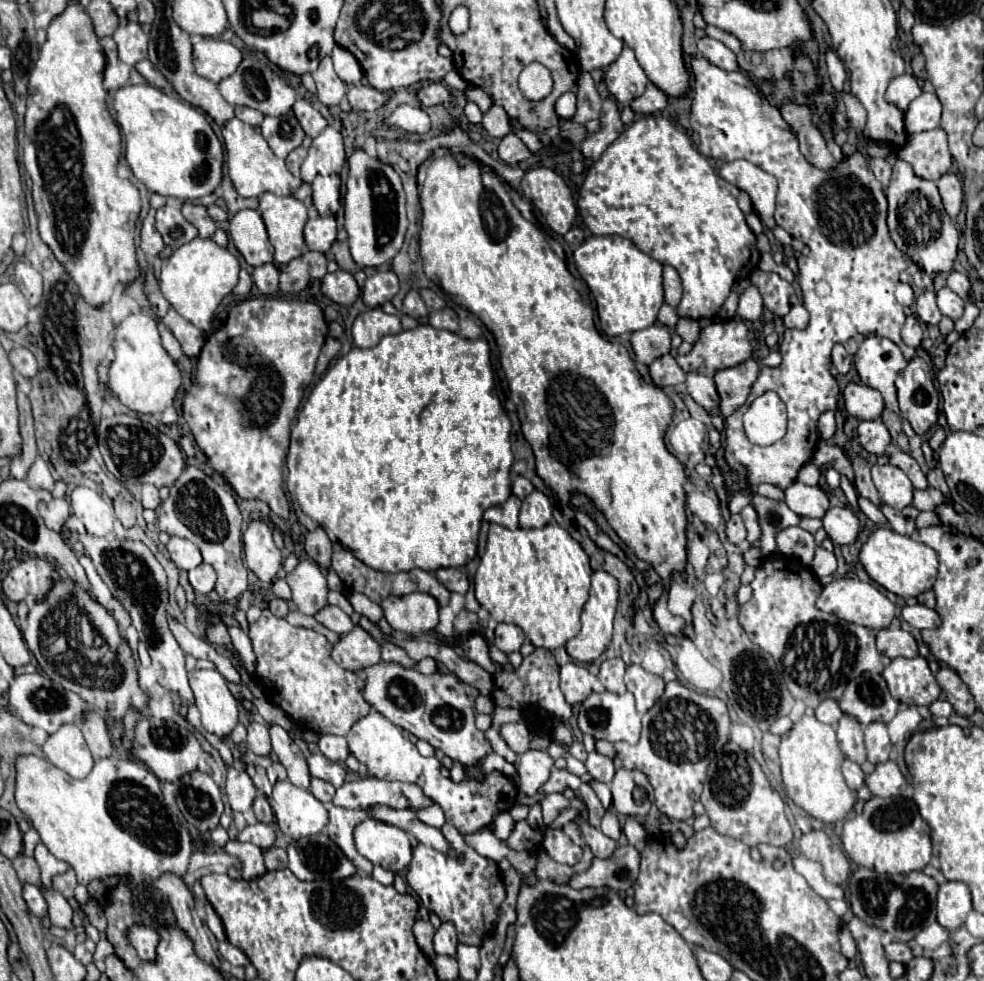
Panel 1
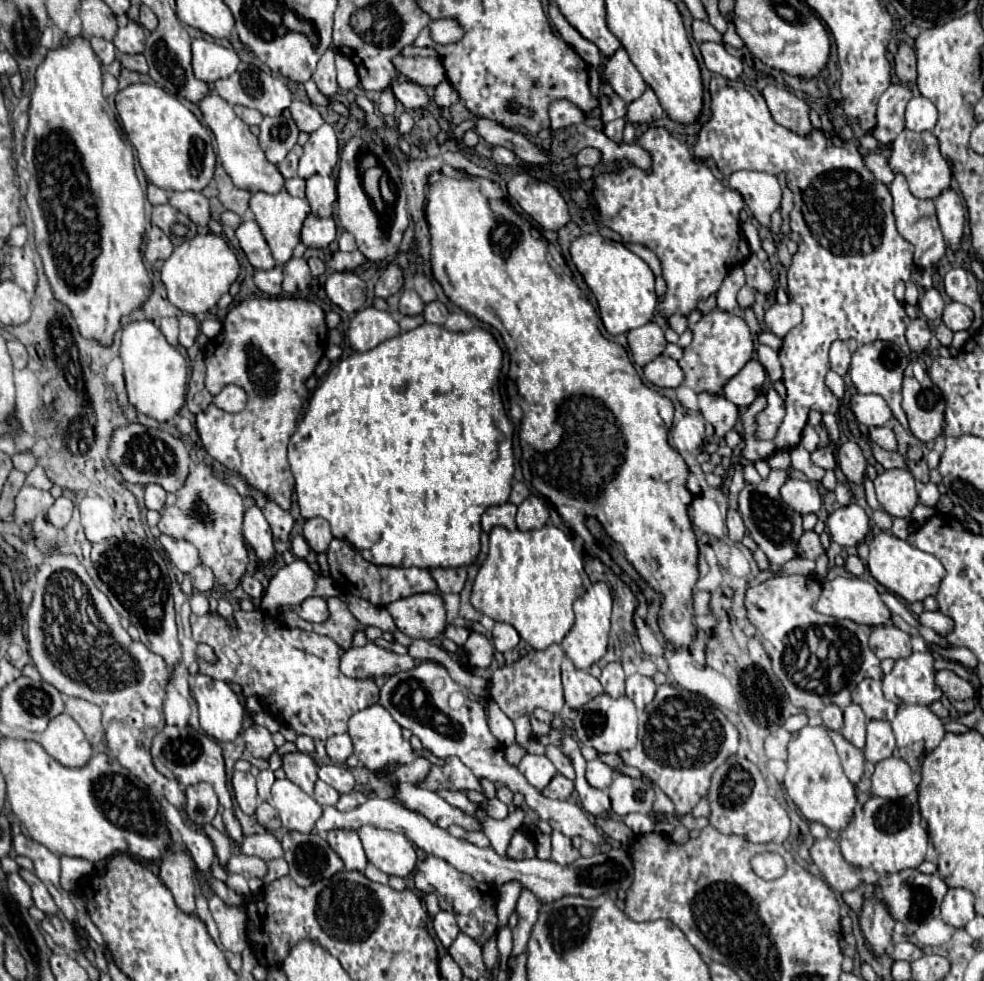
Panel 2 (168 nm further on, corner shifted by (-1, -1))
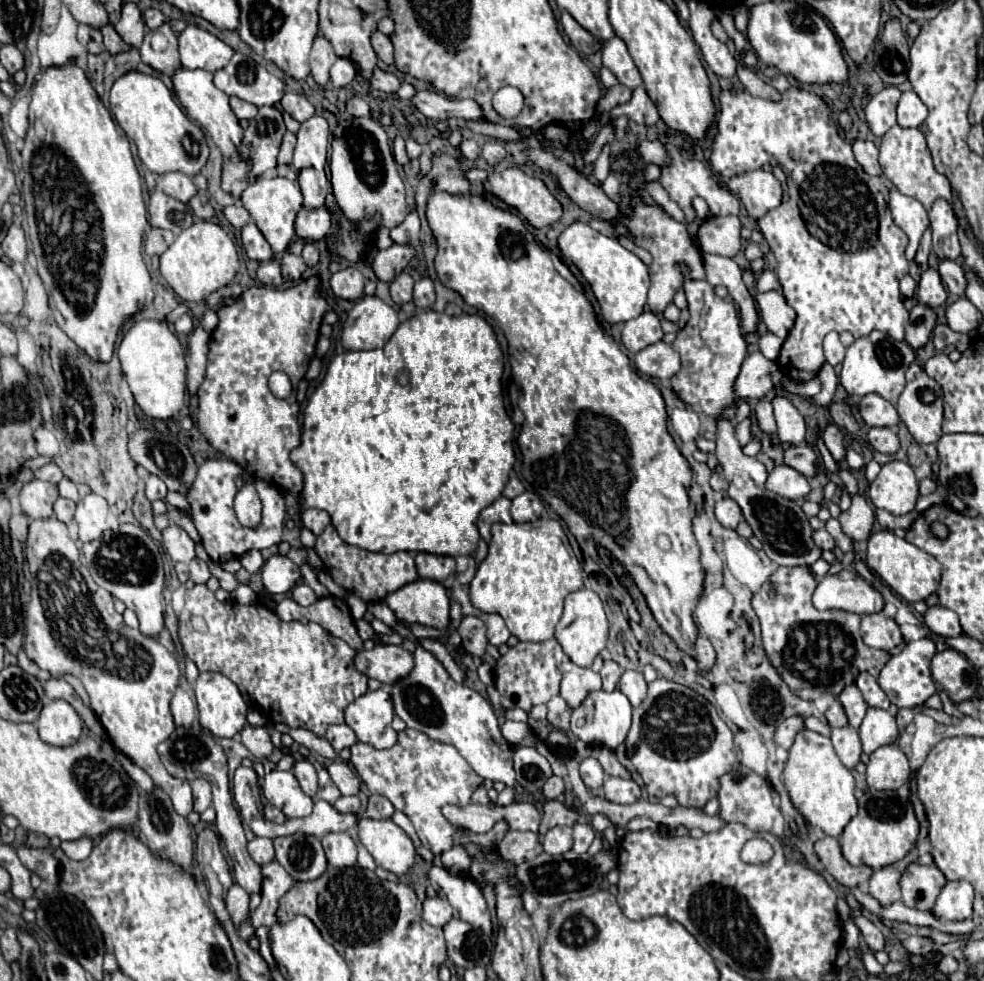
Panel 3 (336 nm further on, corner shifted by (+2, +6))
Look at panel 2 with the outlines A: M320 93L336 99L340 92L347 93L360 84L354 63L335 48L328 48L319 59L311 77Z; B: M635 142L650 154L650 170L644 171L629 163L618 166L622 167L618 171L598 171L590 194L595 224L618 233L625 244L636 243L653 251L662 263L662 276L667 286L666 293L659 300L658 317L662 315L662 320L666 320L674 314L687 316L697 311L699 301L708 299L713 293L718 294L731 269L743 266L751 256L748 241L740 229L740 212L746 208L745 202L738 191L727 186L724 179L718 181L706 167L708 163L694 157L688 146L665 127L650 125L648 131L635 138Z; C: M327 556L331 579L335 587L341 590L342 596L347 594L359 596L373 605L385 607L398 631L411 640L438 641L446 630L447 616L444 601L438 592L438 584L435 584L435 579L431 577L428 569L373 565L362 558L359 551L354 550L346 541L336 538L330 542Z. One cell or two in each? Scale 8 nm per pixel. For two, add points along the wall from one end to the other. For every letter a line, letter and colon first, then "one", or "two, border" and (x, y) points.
A: two, border (336, 51), (334, 53), (334, 65), (337, 85), (340, 91)
B: one
C: two, border (437, 592), (415, 592), (393, 600), (384, 606)

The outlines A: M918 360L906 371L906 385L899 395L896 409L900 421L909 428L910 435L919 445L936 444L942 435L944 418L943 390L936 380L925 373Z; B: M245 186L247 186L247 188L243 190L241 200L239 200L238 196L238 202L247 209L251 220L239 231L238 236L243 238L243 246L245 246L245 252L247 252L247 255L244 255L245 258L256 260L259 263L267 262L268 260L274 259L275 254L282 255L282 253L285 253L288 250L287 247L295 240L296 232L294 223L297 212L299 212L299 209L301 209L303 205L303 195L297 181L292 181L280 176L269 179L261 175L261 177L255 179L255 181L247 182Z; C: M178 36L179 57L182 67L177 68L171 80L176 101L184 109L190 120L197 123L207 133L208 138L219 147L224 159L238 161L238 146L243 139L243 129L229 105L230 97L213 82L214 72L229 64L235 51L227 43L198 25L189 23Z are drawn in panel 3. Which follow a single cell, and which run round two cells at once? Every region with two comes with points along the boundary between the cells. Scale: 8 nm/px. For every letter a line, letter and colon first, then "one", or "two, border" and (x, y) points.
A: one
B: two, border (251, 219), (270, 245), (274, 254)
C: two, border (182, 67), (189, 69), (202, 68), (213, 73)

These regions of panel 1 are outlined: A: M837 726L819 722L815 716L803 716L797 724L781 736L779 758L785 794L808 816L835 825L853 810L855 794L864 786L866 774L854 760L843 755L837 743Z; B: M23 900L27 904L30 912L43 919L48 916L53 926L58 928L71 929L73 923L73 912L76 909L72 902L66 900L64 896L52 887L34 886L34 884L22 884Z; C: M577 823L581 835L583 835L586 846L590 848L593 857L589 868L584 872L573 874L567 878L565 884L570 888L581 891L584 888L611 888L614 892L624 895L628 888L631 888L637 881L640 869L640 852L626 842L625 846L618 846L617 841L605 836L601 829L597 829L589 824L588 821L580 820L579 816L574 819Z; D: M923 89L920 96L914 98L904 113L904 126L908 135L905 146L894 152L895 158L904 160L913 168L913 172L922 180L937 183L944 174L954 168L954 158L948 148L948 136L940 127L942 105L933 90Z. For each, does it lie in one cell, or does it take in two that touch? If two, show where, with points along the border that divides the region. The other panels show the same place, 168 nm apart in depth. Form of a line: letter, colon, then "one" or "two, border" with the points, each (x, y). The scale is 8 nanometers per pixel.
A: two, border (846, 757), (841, 763), (841, 772), (844, 781), (854, 790)
B: two, border (40, 887), (41, 894), (45, 900), (47, 915)
C: two, border (618, 846), (609, 856), (604, 858), (594, 857)
D: two, border (939, 127), (923, 131), (908, 135)

